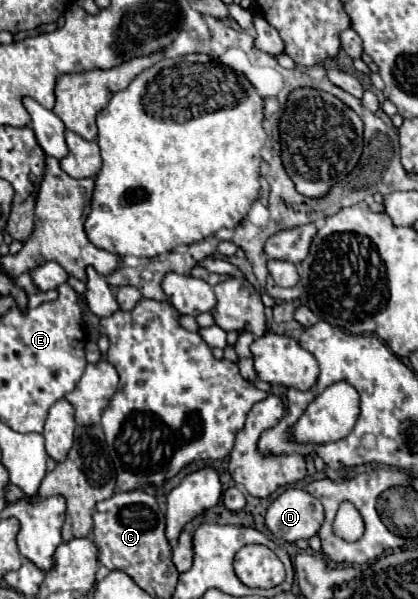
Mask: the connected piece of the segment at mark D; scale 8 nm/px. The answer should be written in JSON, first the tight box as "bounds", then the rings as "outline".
{"bounds":[266,487,324,541],"outline":[[[288,487],[280,493],[266,511],[268,529],[286,541],[310,539],[318,533],[324,521],[322,503],[308,491],[298,487]]]}

